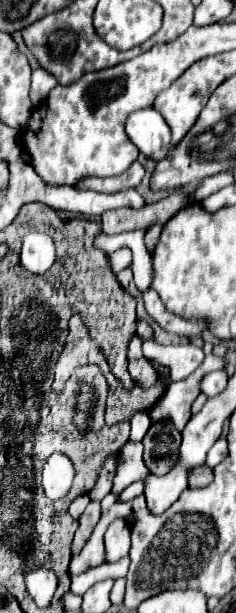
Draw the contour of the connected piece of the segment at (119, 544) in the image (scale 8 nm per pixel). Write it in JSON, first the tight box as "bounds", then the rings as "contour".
{"bounds":[104,521,131,563],"contour":[[[114,521],[104,537],[106,545],[106,563],[116,563],[128,555],[131,547],[130,529],[124,521]]]}

